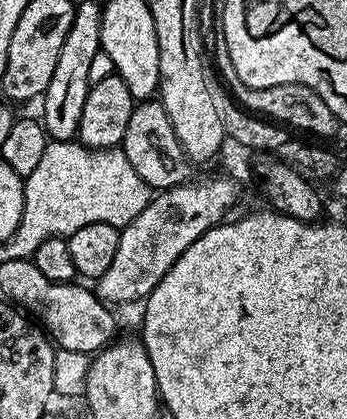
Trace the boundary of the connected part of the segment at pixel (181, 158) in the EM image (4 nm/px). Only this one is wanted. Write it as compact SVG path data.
M141 101L134 106L119 149L150 189L178 187L190 178L191 161L185 155L183 145L179 145L179 137L175 137L175 129L171 129L171 121L160 101Z

